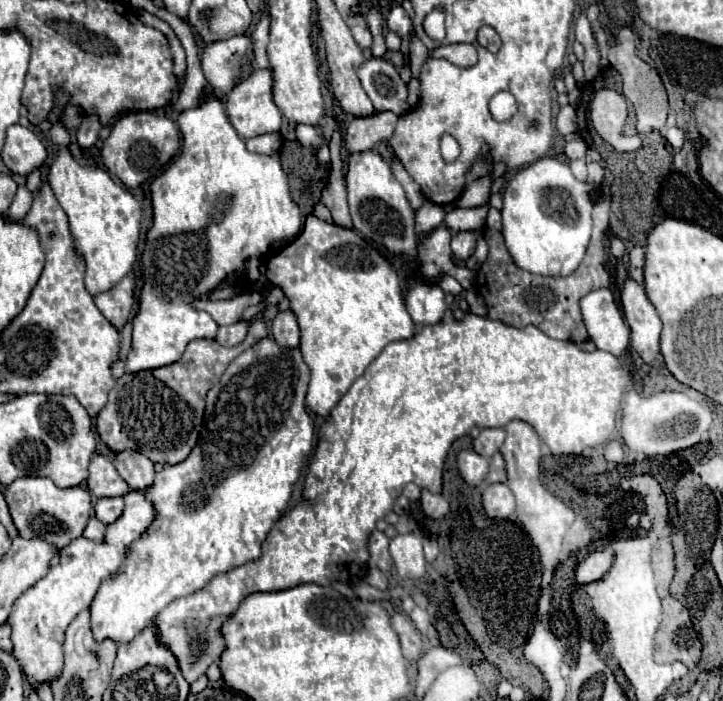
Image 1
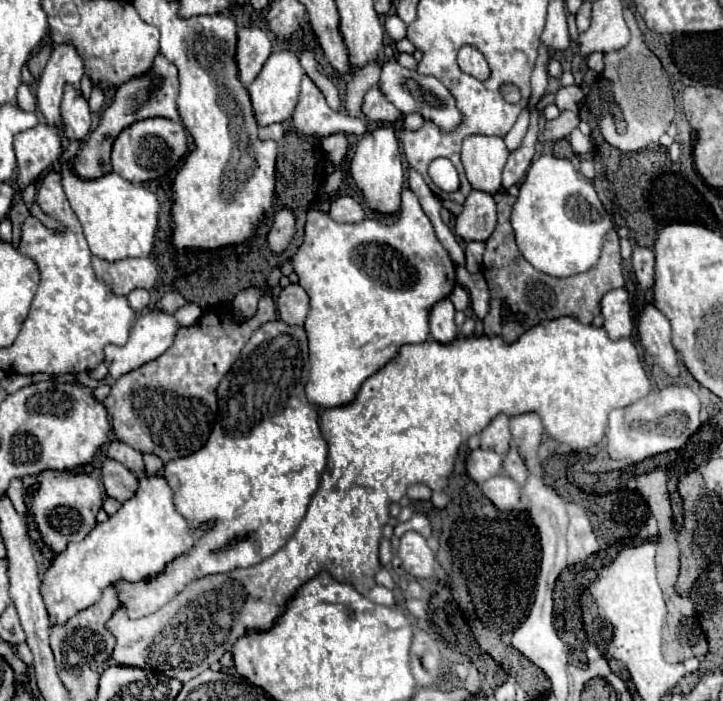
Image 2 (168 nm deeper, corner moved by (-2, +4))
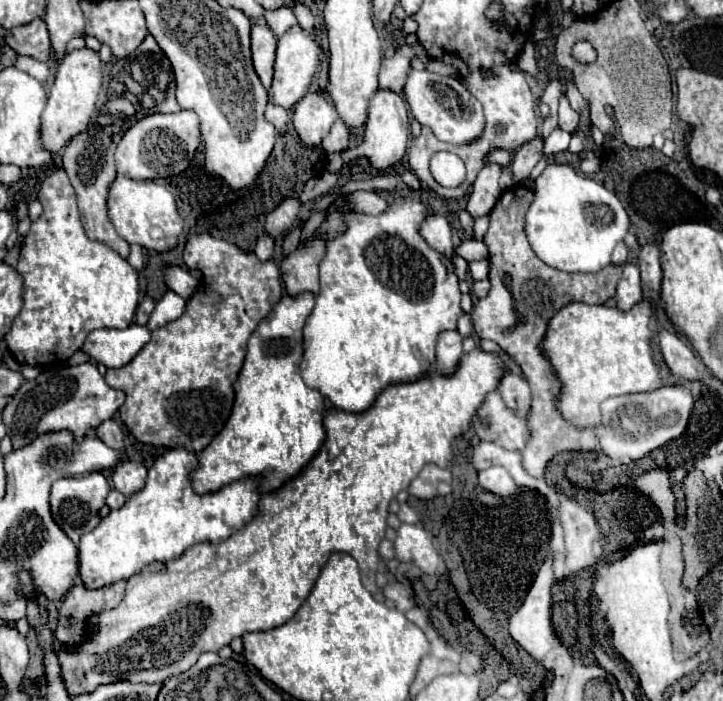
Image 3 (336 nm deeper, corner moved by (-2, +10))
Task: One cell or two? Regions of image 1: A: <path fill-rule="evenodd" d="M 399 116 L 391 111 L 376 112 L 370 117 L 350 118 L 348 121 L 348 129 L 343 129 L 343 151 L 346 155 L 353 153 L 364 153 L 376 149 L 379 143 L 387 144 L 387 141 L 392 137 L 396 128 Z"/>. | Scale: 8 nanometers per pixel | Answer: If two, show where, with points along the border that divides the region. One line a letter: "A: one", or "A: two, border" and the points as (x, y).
A: one

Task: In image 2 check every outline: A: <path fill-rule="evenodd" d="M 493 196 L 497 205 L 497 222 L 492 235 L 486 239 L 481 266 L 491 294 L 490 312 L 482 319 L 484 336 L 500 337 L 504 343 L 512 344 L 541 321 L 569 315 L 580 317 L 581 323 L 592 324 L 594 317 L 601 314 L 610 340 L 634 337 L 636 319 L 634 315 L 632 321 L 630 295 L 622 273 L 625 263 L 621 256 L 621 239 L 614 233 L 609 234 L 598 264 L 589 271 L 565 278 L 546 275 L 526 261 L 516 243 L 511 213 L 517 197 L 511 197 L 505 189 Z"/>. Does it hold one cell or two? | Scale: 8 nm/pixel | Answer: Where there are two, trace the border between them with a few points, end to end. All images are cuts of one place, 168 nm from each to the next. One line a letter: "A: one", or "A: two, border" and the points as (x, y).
A: two, border (625, 286), (612, 288), (602, 297), (600, 301), (601, 313)

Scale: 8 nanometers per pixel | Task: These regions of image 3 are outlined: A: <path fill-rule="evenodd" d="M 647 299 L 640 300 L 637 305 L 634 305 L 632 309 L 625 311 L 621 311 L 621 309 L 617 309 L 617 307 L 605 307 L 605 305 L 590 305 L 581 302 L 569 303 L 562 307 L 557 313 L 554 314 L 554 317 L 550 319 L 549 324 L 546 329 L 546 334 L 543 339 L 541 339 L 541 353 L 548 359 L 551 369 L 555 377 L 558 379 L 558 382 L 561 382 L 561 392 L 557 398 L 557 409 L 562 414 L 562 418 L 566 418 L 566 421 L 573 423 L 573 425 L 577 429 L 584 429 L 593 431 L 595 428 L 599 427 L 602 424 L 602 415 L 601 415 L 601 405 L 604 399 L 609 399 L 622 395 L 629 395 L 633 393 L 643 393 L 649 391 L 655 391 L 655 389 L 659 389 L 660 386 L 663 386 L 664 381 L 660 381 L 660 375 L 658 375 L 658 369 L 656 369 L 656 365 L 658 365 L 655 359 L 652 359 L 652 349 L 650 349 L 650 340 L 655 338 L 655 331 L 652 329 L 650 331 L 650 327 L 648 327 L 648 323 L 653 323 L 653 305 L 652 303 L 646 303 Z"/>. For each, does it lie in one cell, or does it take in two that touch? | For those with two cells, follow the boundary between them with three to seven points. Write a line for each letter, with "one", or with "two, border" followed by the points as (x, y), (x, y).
A: one

